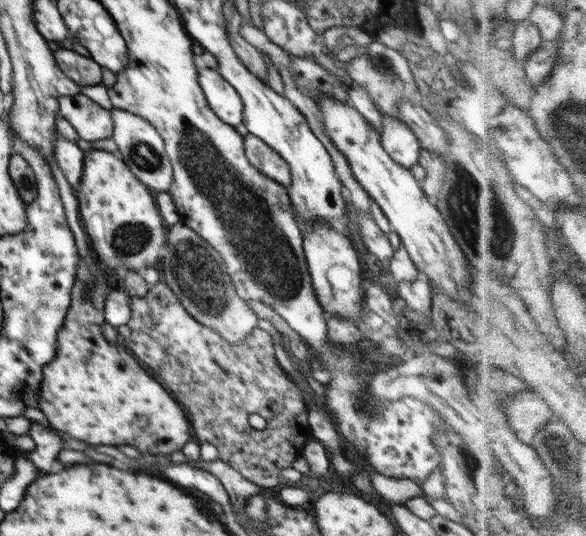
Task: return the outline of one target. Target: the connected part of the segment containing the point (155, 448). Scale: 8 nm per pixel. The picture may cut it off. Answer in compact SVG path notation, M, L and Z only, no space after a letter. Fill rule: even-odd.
M80 256L78 264L79 269L77 269L77 277L75 277L75 283L71 290L71 303L64 321L64 327L58 330L58 352L56 353L55 359L51 361L51 363L48 363L42 371L43 385L41 385L41 393L43 393L43 397L39 397L39 409L47 415L49 423L51 423L55 429L65 431L65 433L69 433L71 437L75 437L75 439L79 439L79 441L87 441L87 443L91 443L91 445L133 445L133 447L137 447L137 449L141 449L141 451L149 451L149 453L173 453L173 451L181 450L186 443L191 441L191 433L189 432L189 427L191 427L190 421L187 419L183 409L180 408L180 405L174 400L174 397L171 397L171 394L161 386L161 383L145 373L145 370L139 366L139 363L132 357L132 353L129 349L125 348L121 340L118 343L112 343L105 339L101 327L106 323L104 307L110 289L104 282L99 270L97 270L97 275L91 271L95 270L96 267L89 269L89 263ZM147 411L153 413L153 421L151 421L153 439L149 439L149 441L139 441L139 439L135 437L135 433L131 431L131 425L133 425L141 415L145 415Z

